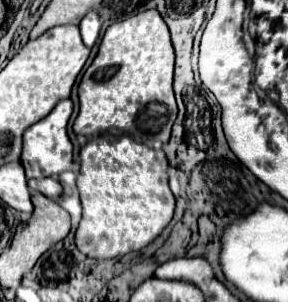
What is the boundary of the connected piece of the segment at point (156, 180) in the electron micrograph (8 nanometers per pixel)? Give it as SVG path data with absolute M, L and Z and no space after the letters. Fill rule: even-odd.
M101 135L87 141L79 153L81 169L77 175L77 187L83 205L83 219L75 233L77 249L93 259L113 259L147 247L169 225L175 211L175 197L167 183L167 157L159 149L151 149L127 135Z

